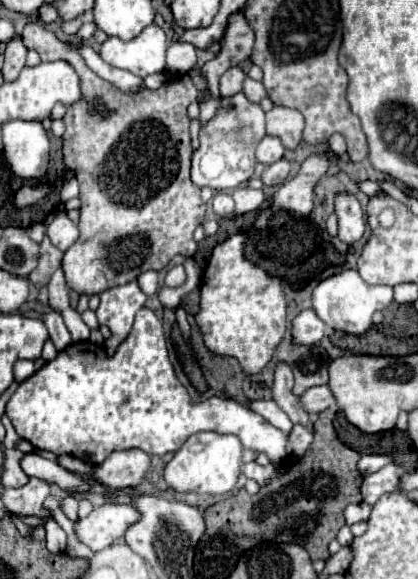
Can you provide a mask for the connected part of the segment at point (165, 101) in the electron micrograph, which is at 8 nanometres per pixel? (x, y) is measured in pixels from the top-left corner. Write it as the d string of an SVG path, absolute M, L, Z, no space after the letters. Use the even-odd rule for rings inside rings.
M31 21L31 23L27 23L25 29L23 29L23 33L21 33L21 37L23 37L25 47L27 47L27 49L35 49L35 51L41 55L43 61L59 61L59 59L61 59L61 61L71 63L71 67L77 71L77 75L79 75L79 79L81 79L81 101L73 103L73 105L67 109L65 117L63 117L63 119L65 119L65 125L67 125L67 129L65 129L65 133L63 133L63 159L69 159L69 163L71 163L71 165L65 163L65 169L69 169L69 171L73 169L73 173L75 173L77 179L79 179L79 187L81 187L81 195L79 195L79 199L81 199L81 221L79 221L81 237L79 237L79 241L77 241L75 245L71 245L71 247L65 251L65 255L63 255L63 273L65 273L65 279L67 279L69 289L75 289L77 293L95 295L95 293L101 293L101 291L111 289L111 287L115 287L115 285L123 285L123 283L135 281L135 279L137 279L141 273L145 273L145 271L151 271L151 269L153 269L153 271L161 271L175 255L193 257L193 255L197 253L197 247L199 247L197 241L193 239L193 231L195 231L195 227L197 227L199 223L203 223L203 219L205 219L205 203L201 201L199 187L193 185L191 179L189 179L189 167L191 167L191 153L193 153L193 147L191 147L191 135L189 135L187 105L197 99L197 87L195 87L193 79L191 79L189 75L181 75L179 79L171 79L171 81L167 81L165 85L161 85L161 87L155 89L155 91L143 87L143 89L139 89L139 91L135 91L135 93L123 93L123 91L115 89L115 85L111 85L109 81L97 77L97 75L85 65L81 53L79 53L77 49L73 49L73 47L67 47L67 43L59 41L57 35L51 33L51 31L47 31L41 21ZM93 107L101 107L105 113L95 113Z

